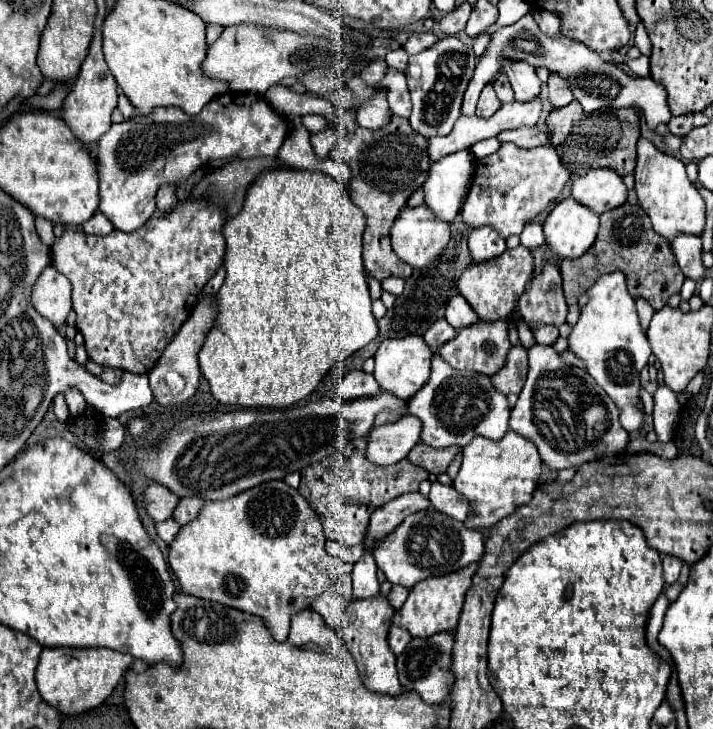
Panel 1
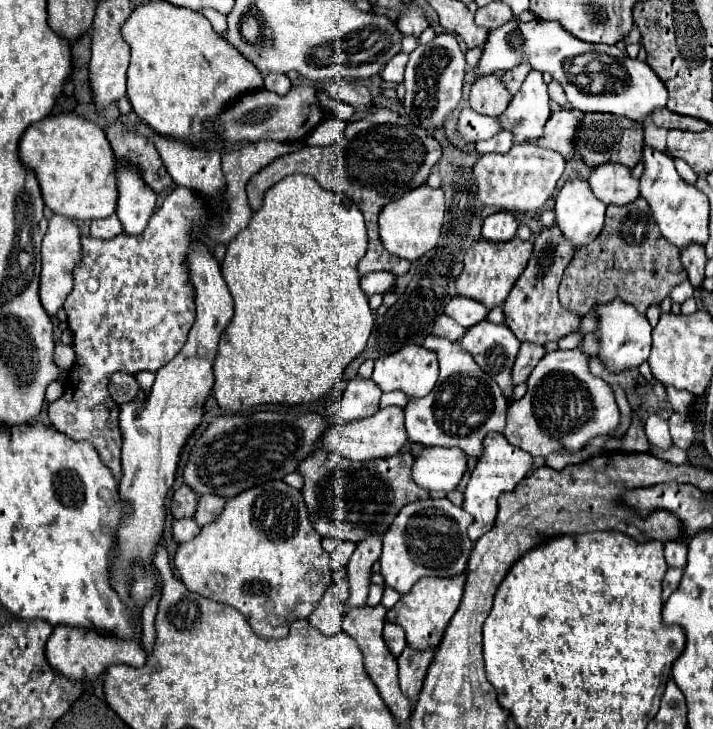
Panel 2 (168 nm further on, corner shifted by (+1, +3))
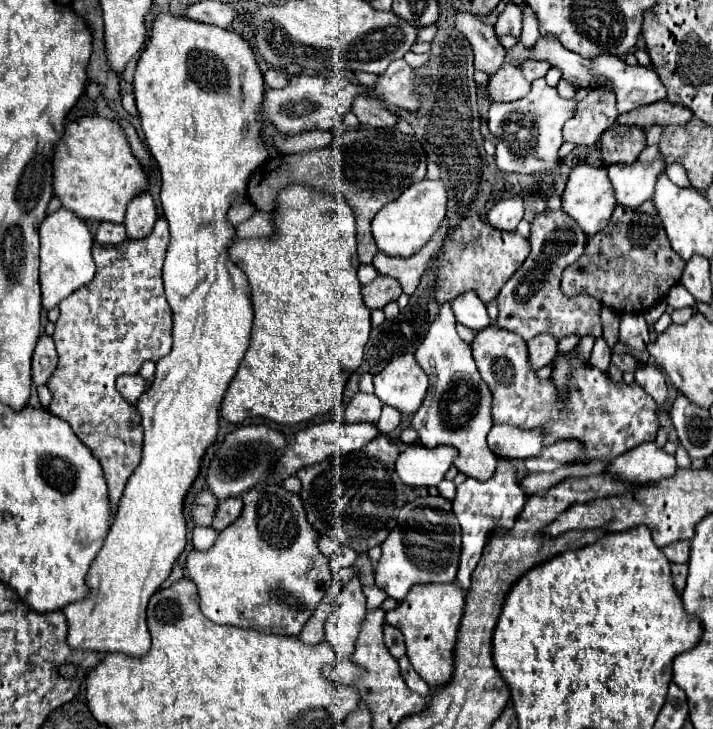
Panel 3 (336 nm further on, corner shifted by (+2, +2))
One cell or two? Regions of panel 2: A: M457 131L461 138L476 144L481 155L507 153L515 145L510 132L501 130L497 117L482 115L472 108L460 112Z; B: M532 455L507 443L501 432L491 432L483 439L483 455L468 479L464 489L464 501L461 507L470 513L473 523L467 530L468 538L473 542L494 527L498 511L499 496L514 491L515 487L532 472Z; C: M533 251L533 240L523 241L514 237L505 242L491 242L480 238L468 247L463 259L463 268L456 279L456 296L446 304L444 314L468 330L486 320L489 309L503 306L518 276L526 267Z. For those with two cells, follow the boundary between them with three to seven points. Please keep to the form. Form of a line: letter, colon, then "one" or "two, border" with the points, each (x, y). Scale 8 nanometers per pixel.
A: two, border (501, 131), (487, 138), (474, 143)
B: one
C: two, border (456, 296), (474, 298), (488, 309)

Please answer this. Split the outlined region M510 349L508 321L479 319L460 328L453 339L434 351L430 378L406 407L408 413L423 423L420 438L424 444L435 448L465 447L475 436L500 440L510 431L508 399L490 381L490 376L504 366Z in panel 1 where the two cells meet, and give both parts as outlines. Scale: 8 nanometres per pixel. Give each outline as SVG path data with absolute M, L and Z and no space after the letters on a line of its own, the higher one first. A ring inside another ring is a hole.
M479 319L474 324L460 328L453 339L434 351L434 355L440 356L453 368L480 372L490 377L502 369L510 349L508 321L486 322Z
M438 355L432 358L429 380L409 399L406 410L423 423L421 441L435 448L465 447L475 436L500 440L510 431L508 399L495 390L490 377L480 372L453 368Z

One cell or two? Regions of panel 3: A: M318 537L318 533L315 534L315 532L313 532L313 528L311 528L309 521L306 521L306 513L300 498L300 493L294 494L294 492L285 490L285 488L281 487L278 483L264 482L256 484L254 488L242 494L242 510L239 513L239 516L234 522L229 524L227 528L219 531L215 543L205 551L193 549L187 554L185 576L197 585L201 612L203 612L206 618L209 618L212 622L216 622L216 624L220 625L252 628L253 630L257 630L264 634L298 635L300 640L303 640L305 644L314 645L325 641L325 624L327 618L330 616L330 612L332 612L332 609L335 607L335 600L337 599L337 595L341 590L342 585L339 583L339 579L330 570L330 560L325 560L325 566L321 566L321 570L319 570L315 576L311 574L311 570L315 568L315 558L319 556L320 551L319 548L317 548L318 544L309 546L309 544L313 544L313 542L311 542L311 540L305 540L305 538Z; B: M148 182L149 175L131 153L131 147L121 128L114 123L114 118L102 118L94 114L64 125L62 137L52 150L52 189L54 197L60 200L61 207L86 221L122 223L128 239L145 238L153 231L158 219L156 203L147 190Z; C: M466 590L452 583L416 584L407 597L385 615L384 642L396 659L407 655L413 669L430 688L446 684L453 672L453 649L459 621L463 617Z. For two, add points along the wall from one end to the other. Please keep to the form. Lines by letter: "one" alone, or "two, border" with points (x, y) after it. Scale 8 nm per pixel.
A: two, border (335, 576), (316, 606), (298, 635)
B: two, border (146, 190), (135, 195), (126, 204), (122, 223)
C: two, border (386, 623), (393, 625), (403, 635), (406, 654)

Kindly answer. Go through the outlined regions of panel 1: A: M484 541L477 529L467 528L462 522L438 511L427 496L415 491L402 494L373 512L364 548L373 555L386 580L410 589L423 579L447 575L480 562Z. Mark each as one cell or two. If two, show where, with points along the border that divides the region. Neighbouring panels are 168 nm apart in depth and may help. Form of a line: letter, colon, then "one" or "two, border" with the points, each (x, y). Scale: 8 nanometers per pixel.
A: two, border (431, 507), (410, 513), (396, 527), (377, 540), (370, 551)

